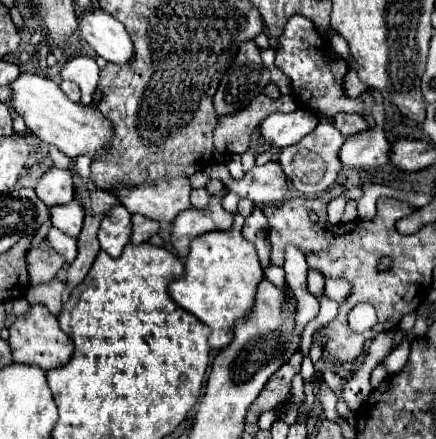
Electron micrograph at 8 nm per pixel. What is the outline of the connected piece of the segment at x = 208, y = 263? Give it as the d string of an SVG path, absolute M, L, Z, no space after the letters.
M233 192L226 194L222 200L223 208L234 216L234 230L210 232L194 238L184 264L184 274L168 286L174 302L210 328L208 344L214 350L222 350L234 340L234 324L248 318L254 310L256 288L264 278L254 244L246 242L240 234L244 218L237 212L238 202L239 197Z

